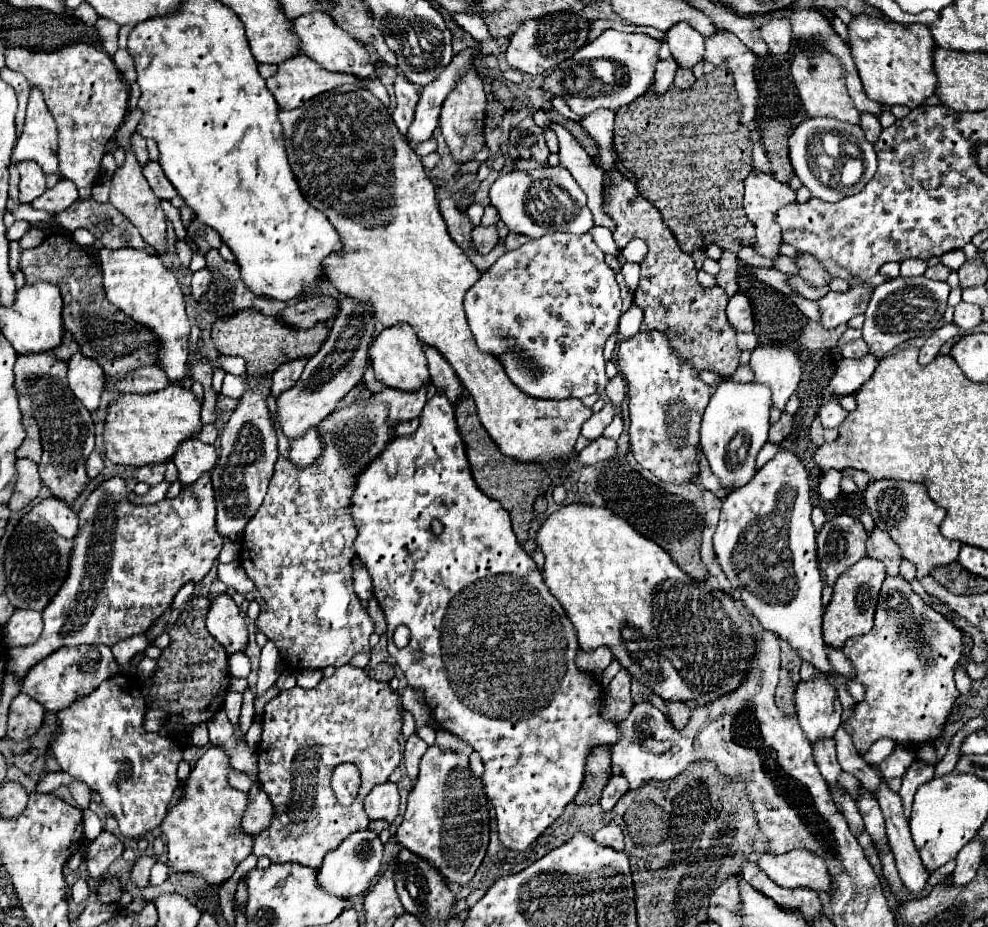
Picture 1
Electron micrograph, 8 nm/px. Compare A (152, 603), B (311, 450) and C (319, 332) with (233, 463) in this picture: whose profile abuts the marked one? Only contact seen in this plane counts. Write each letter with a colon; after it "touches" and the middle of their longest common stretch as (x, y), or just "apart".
A: touches (215, 506)
B: touches (277, 442)
C: touches (259, 377)

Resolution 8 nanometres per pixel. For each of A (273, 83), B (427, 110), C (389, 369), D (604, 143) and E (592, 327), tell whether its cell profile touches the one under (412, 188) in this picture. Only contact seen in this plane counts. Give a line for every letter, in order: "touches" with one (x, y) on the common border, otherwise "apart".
A: touches (320, 94)
B: touches (408, 141)
C: touches (410, 327)
D: apart
E: touches (500, 360)

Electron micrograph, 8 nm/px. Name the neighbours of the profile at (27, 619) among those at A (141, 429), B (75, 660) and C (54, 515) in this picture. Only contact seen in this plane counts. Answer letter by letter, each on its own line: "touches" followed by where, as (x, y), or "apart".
A: apart
B: apart
C: touches (30, 609)

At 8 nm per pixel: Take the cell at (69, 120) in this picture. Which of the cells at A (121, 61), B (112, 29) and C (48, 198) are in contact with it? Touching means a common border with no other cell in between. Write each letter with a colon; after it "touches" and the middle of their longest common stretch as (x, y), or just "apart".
A: touches (119, 71)
B: touches (105, 51)
C: touches (74, 185)

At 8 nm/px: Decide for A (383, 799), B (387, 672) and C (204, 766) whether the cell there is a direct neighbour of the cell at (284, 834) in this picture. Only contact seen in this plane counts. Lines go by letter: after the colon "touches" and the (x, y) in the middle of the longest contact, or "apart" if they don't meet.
A: touches (366, 796)
B: touches (374, 678)
C: touches (252, 844)

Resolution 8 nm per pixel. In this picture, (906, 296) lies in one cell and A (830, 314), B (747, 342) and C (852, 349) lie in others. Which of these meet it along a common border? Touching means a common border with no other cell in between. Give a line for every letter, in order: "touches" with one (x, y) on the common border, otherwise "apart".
A: touches (869, 301)
B: apart
C: touches (866, 344)

